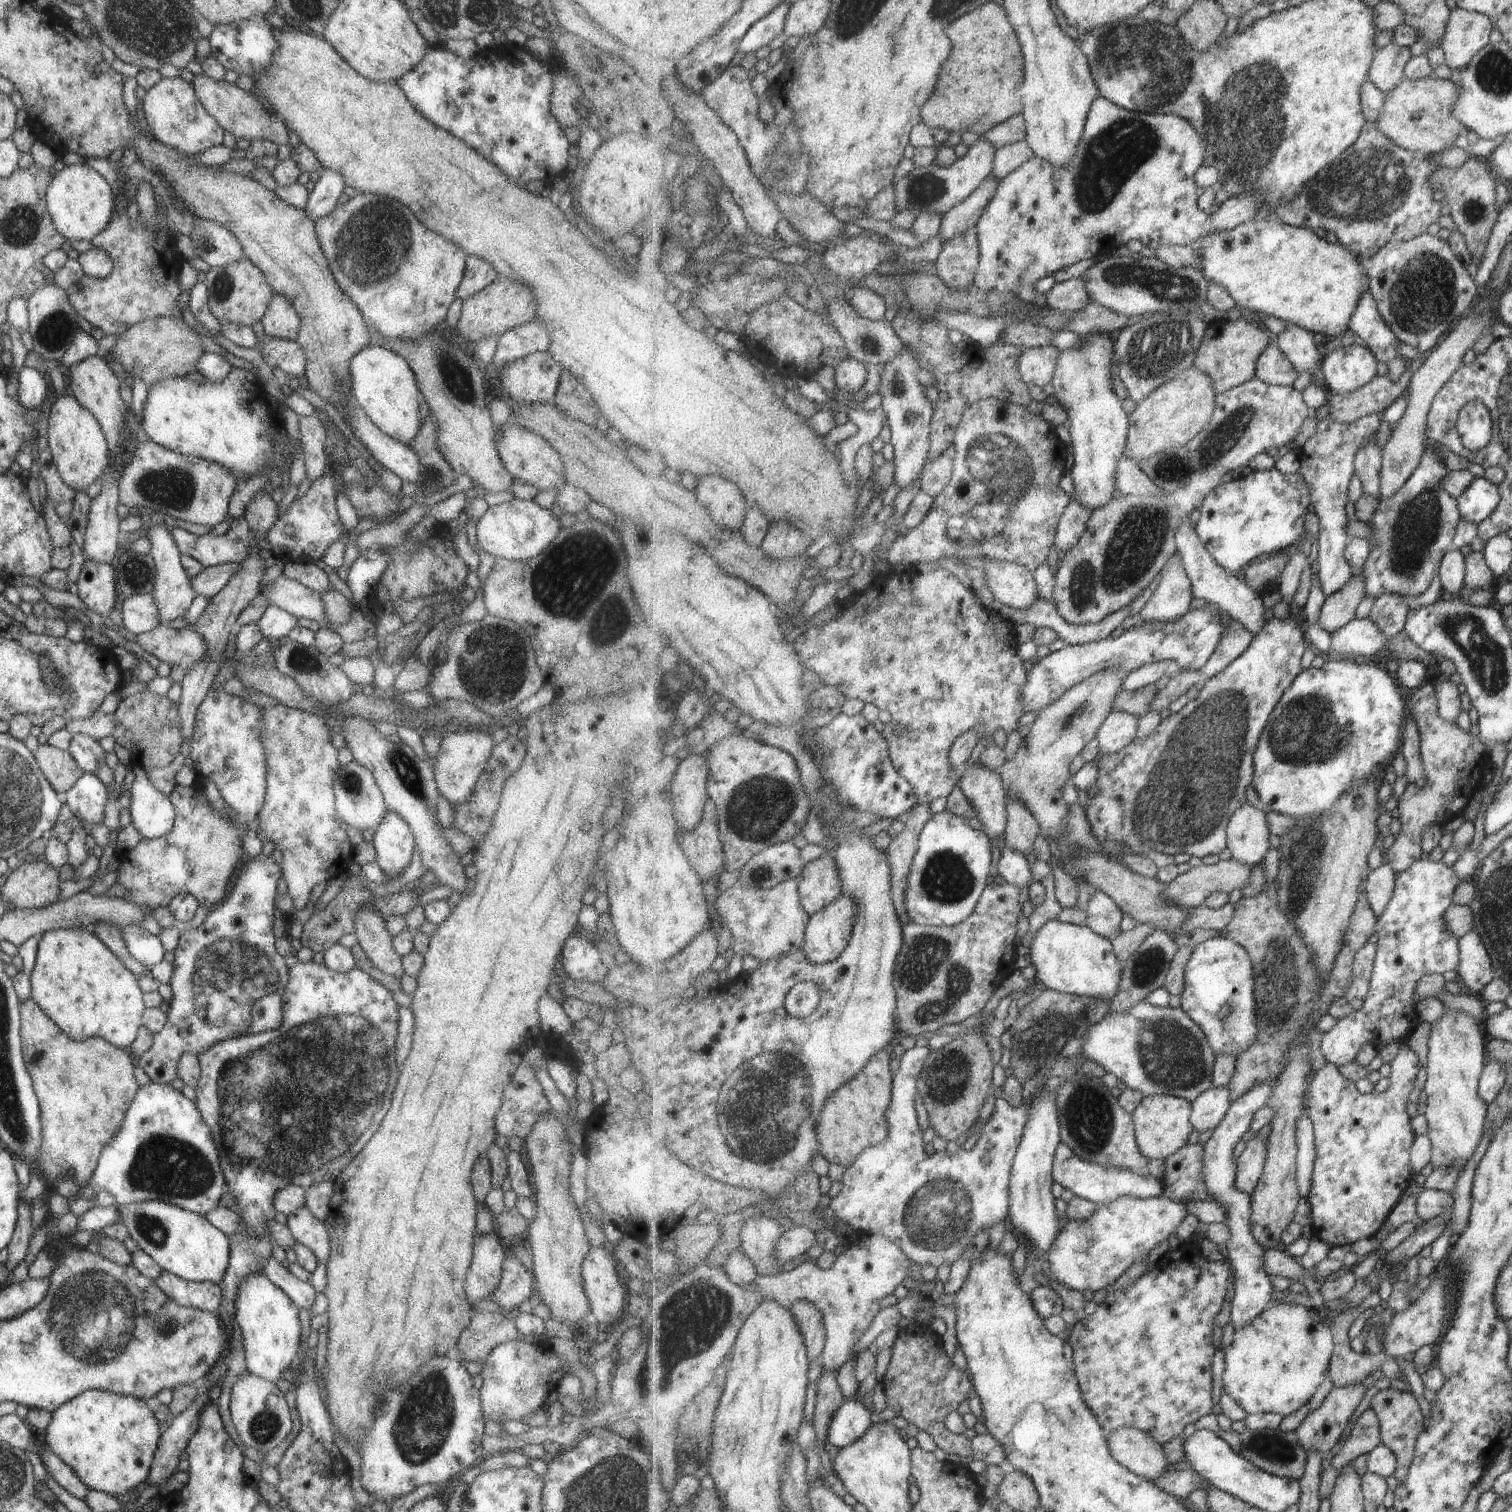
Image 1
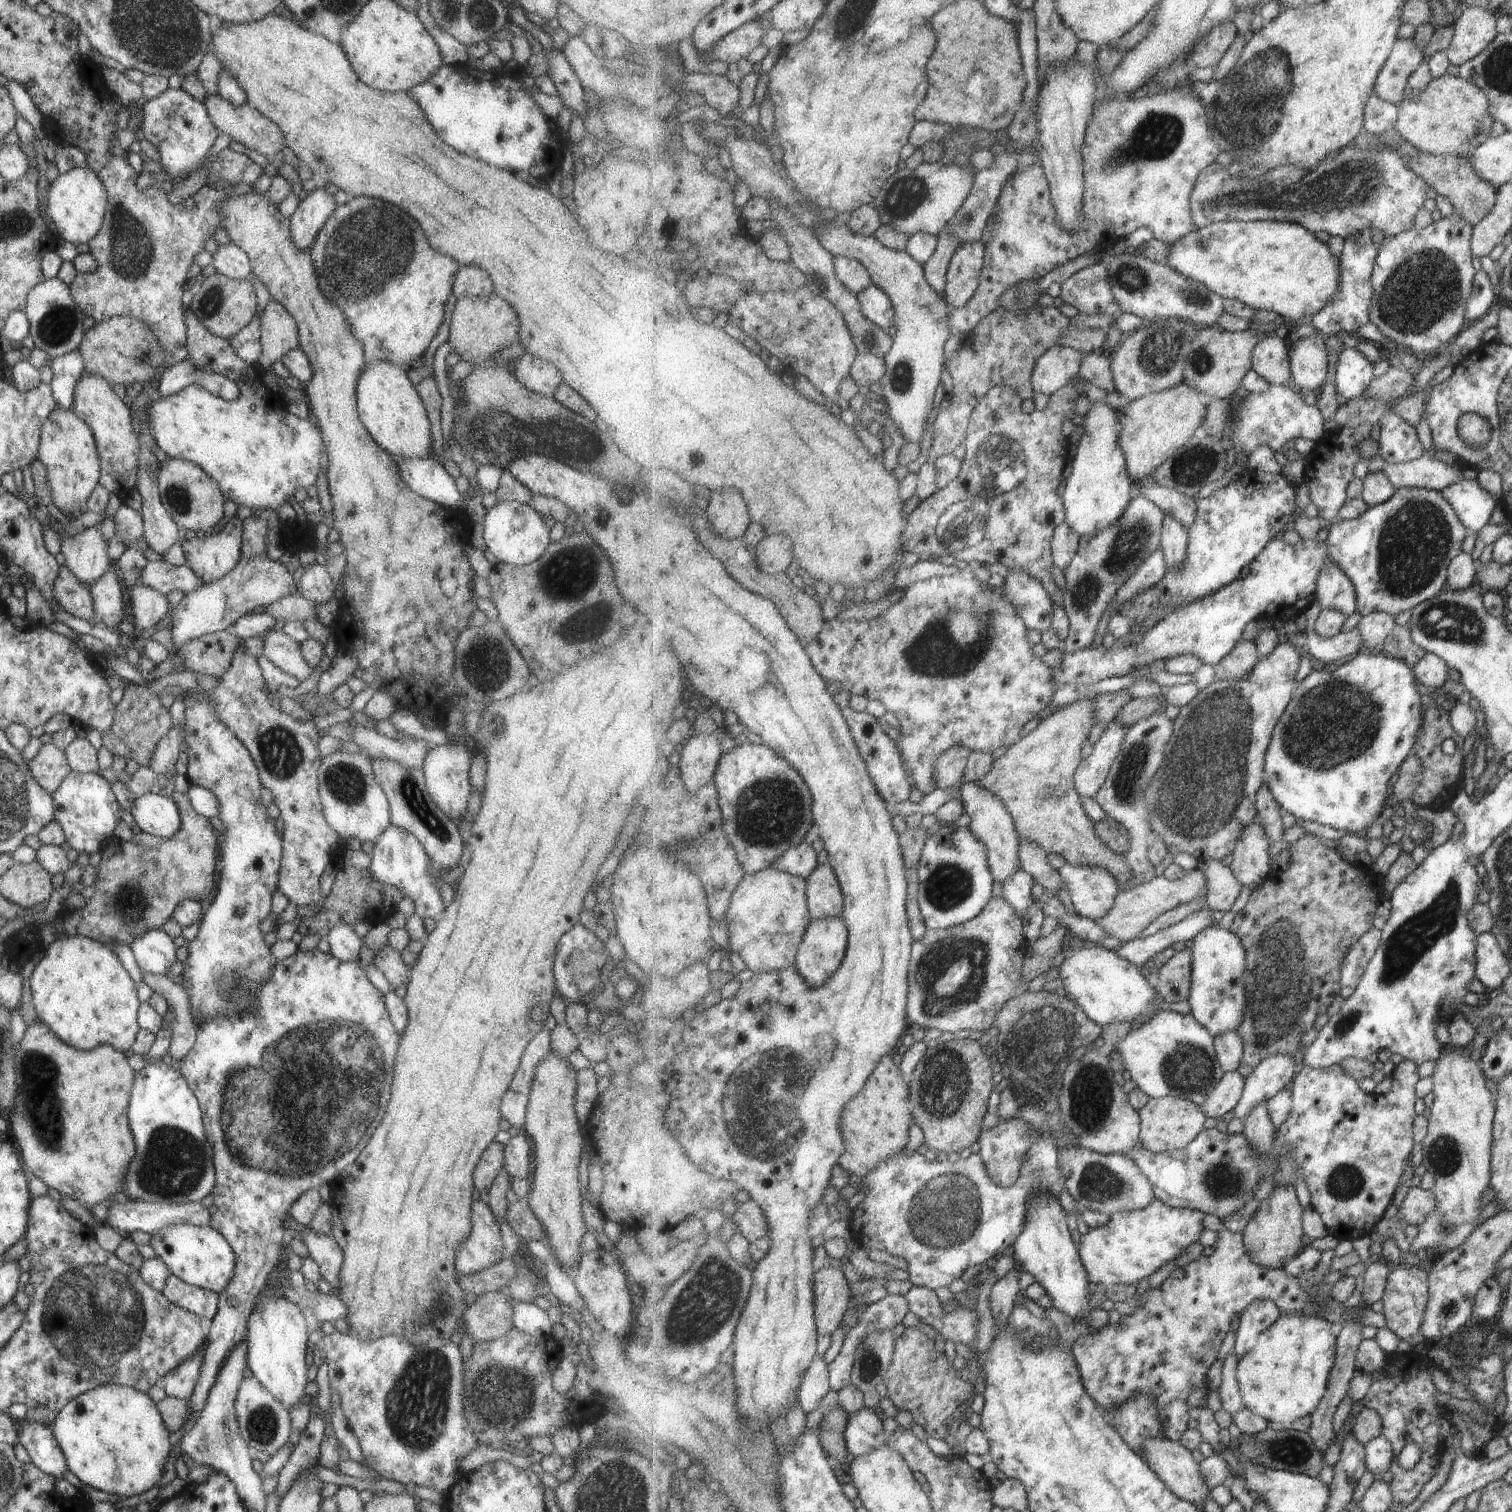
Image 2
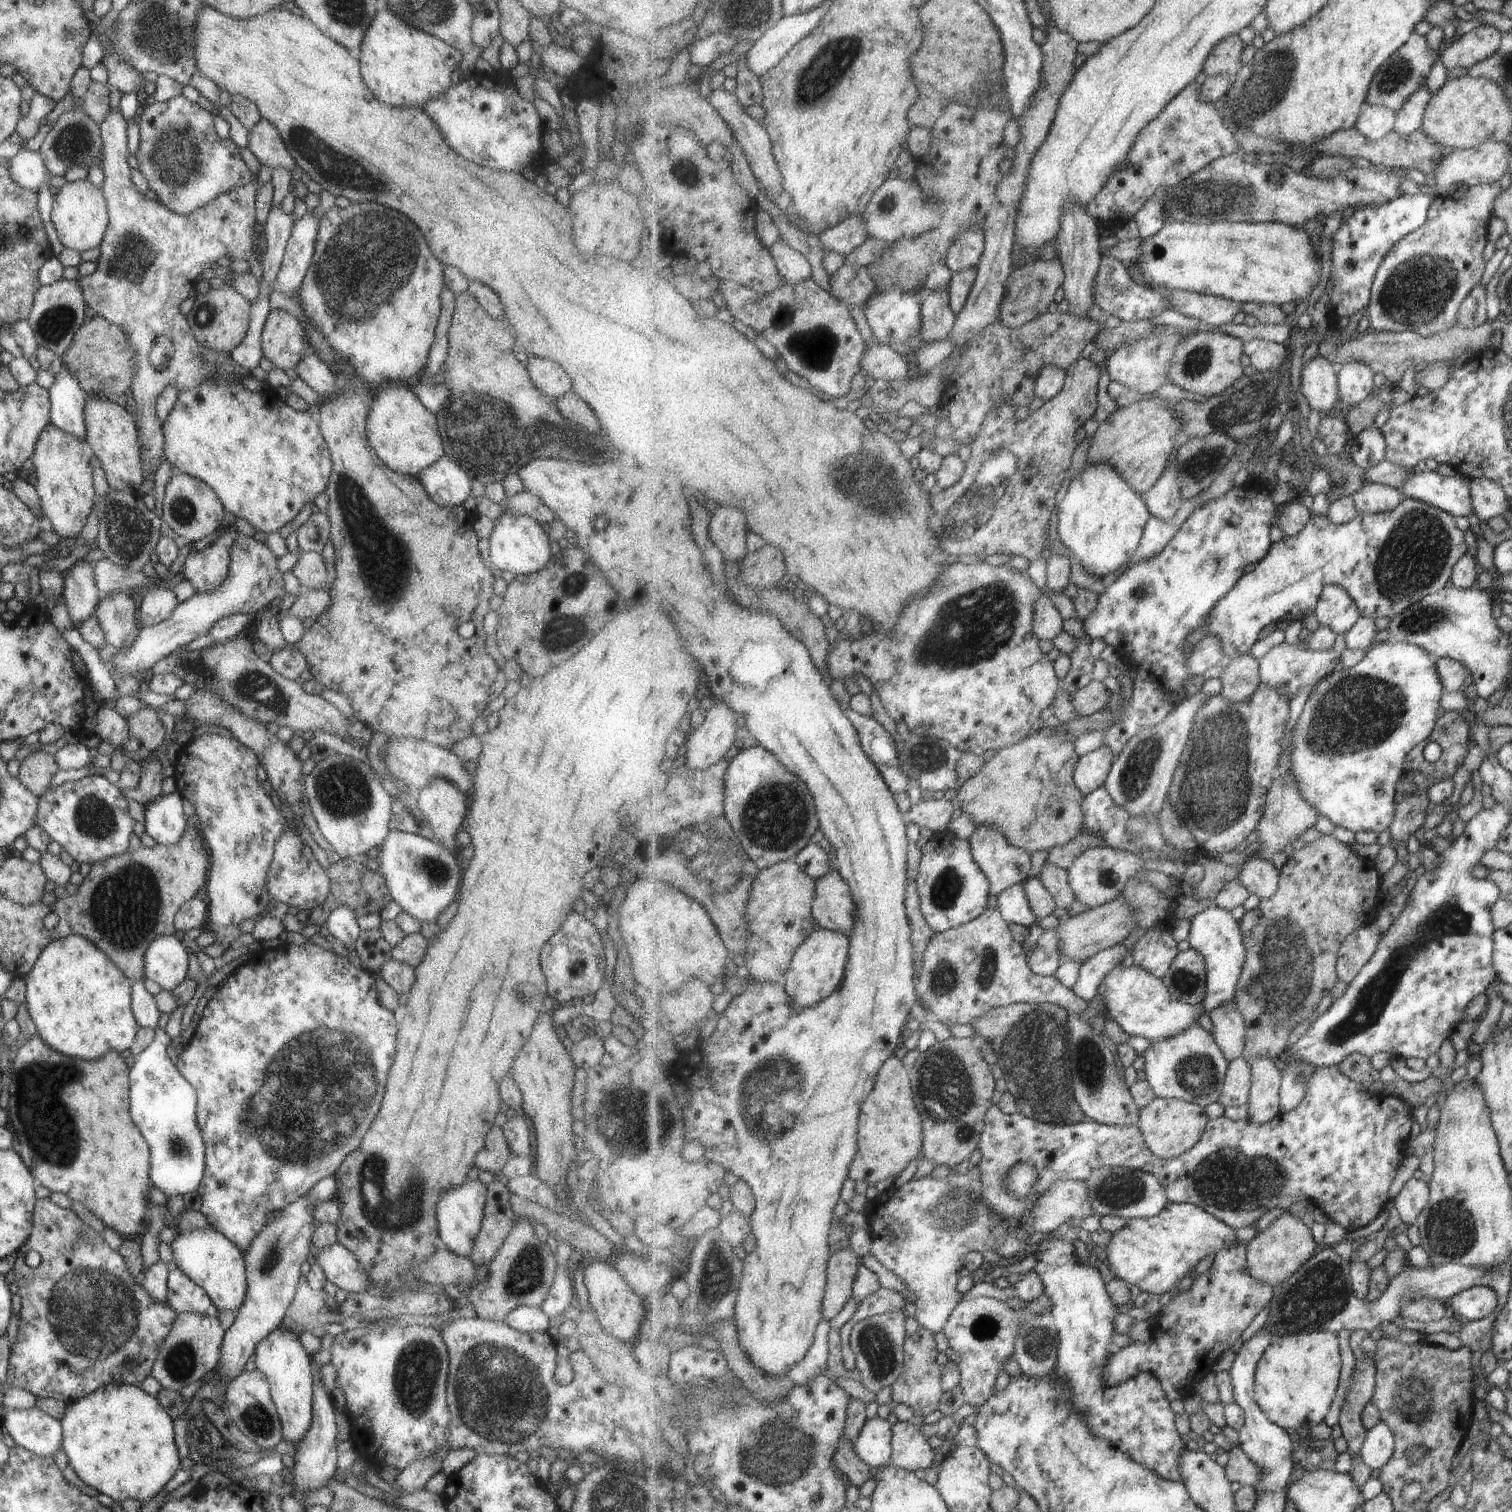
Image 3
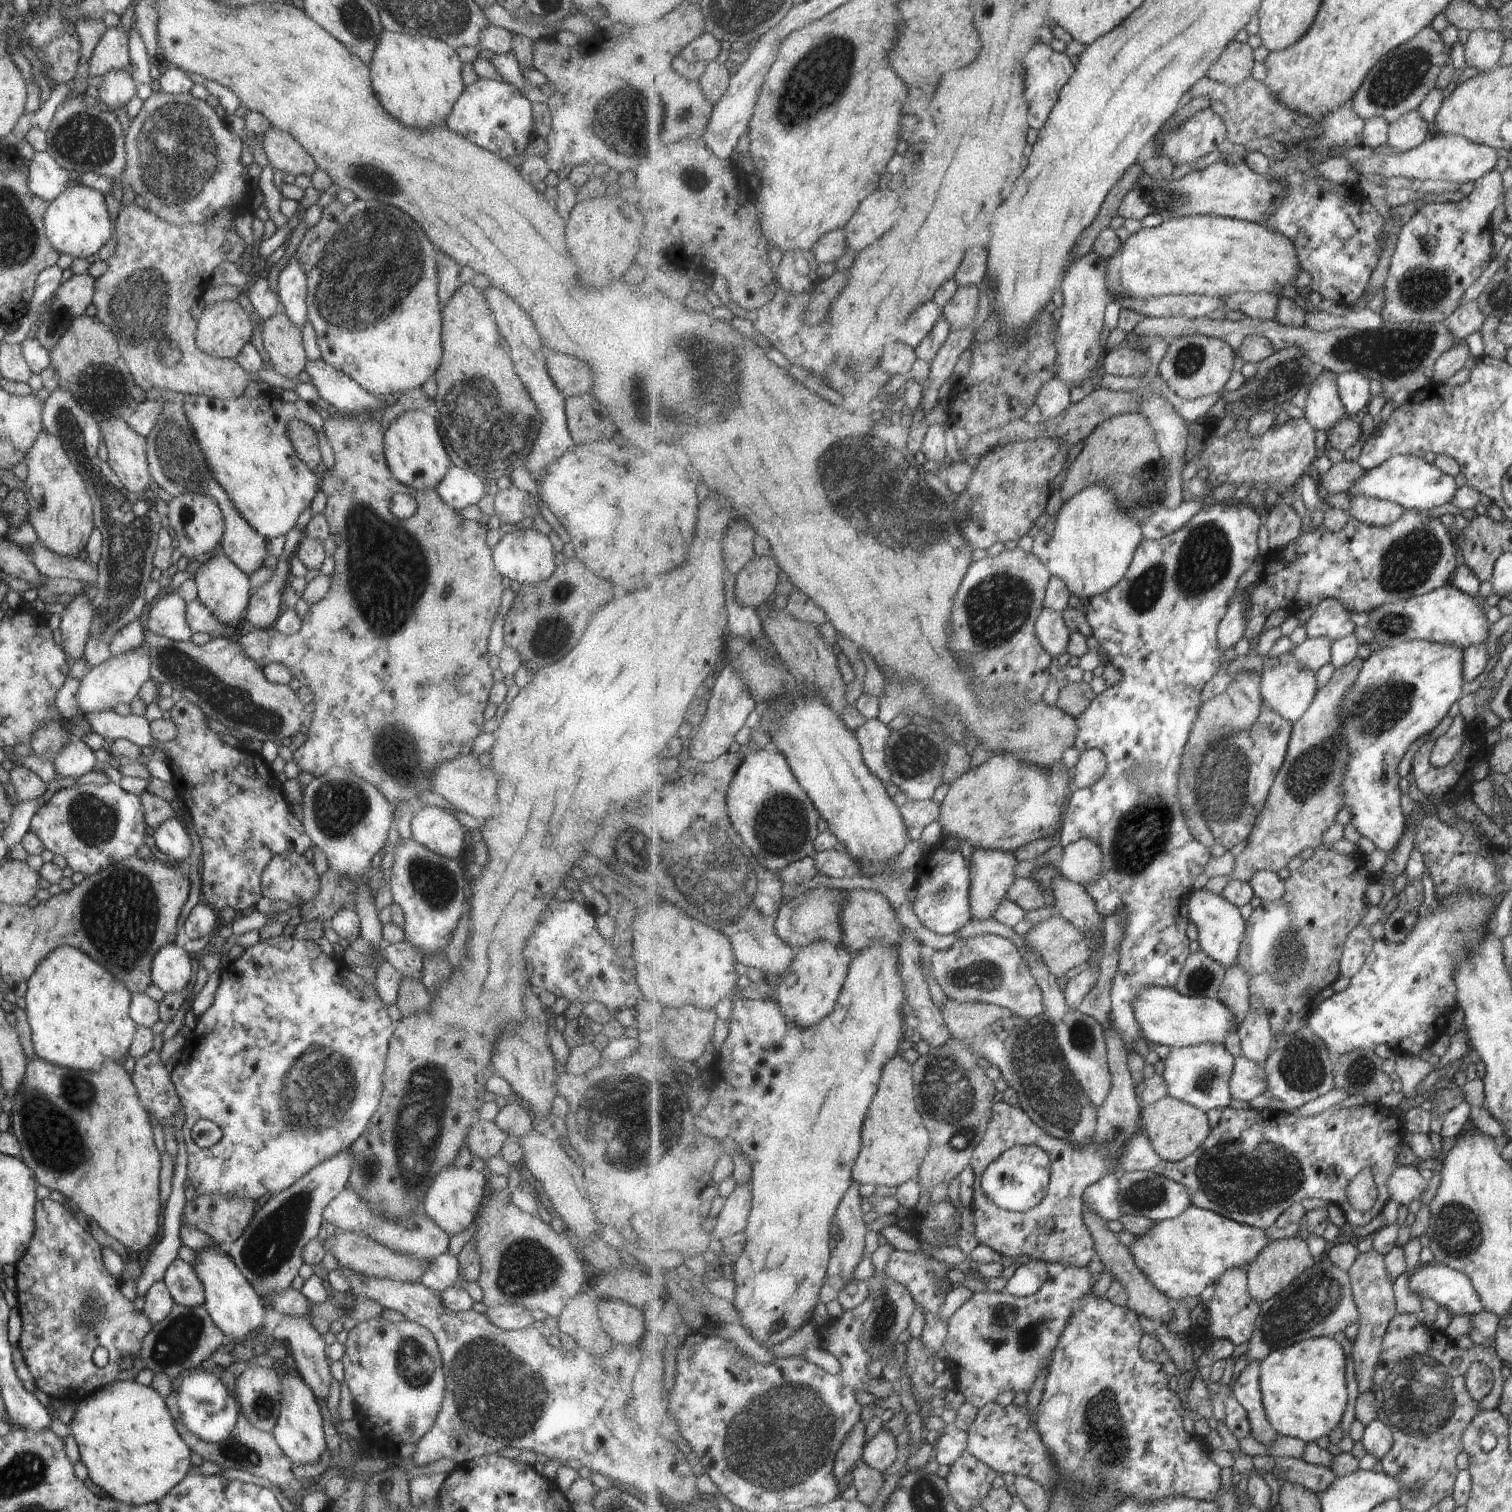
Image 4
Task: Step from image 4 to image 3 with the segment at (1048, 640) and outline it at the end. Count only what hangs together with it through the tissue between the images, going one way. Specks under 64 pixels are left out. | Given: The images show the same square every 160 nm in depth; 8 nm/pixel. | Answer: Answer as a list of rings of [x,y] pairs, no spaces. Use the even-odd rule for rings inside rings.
[[[1045,592],[1035,603],[1034,633],[1045,640],[1055,640],[1064,631],[1062,612],[1053,604],[1051,597]]]

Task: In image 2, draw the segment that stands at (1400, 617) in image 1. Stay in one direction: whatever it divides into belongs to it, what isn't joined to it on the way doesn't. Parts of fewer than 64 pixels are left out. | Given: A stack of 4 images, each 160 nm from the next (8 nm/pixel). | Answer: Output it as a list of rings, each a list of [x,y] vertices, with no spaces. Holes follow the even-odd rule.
[[[1375,611],[1362,617],[1357,628],[1361,631],[1367,651],[1376,651],[1382,648],[1396,626],[1395,615]]]

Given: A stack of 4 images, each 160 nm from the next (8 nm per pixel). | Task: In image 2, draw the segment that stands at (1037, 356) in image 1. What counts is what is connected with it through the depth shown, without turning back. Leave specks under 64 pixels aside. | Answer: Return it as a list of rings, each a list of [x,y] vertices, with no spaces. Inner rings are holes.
[[[1055,345],[1043,353],[1035,363],[1032,384],[1034,392],[1050,397],[1058,393],[1071,380],[1079,376],[1079,368],[1086,356],[1091,353],[1078,351],[1071,347]]]

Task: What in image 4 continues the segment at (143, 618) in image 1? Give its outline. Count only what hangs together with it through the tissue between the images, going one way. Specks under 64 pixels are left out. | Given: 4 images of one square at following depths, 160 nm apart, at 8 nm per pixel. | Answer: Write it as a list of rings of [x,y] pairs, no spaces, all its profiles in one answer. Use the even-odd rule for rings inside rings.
[[[177,589],[165,593],[149,608],[146,629],[171,641],[190,641],[192,633],[185,619],[185,606]]]

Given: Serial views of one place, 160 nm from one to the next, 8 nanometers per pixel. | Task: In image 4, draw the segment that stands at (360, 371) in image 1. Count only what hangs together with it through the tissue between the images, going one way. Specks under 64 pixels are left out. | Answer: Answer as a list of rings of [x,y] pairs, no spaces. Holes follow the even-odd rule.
[[[408,410],[399,414],[383,433],[383,454],[395,481],[413,490],[434,489],[451,466],[432,411]]]

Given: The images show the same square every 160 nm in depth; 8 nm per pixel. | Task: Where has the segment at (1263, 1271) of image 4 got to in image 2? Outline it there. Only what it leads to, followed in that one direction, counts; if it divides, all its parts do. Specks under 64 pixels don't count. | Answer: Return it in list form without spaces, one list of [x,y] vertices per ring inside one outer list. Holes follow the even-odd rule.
[[[1277,1185],[1272,1192],[1272,1197],[1262,1201],[1243,1232],[1251,1260],[1270,1269],[1281,1269],[1301,1253],[1306,1248],[1301,1242],[1303,1240],[1303,1224],[1301,1224],[1303,1209],[1304,1206],[1301,1206],[1294,1186]]]

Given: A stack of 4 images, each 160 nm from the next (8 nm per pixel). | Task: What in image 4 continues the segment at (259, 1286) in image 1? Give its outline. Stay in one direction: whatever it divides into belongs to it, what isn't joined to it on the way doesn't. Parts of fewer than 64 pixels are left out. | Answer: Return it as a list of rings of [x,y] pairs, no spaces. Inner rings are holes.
[[[282,1360],[274,1364],[274,1370],[281,1382],[281,1410],[271,1433],[275,1444],[287,1456],[290,1464],[305,1465],[319,1462],[326,1445],[323,1438],[322,1416],[319,1414],[314,1395],[301,1380],[296,1368],[289,1368]]]

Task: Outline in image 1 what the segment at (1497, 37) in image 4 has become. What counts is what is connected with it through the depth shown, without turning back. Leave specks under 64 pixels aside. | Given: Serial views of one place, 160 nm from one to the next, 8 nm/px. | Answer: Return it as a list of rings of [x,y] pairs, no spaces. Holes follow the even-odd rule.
[[[1466,9],[1451,10],[1450,22],[1439,49],[1449,69],[1465,68],[1473,57],[1487,45],[1491,20],[1485,14]]]

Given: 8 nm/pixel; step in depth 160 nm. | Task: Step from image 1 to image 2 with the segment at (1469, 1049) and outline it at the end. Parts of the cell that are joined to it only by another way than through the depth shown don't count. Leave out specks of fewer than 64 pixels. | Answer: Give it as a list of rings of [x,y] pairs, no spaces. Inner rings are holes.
[[[1451,1047],[1439,1055],[1431,1076],[1433,1080],[1433,1104],[1428,1116],[1427,1135],[1423,1140],[1426,1170],[1436,1180],[1433,1192],[1438,1207],[1419,1227],[1419,1233],[1409,1252],[1417,1254],[1424,1248],[1439,1256],[1458,1247],[1470,1232],[1478,1227],[1479,1197],[1490,1188],[1489,1144],[1491,1140],[1491,1118],[1494,1118],[1491,1094],[1481,1078],[1477,1055],[1465,1056],[1463,1048]]]

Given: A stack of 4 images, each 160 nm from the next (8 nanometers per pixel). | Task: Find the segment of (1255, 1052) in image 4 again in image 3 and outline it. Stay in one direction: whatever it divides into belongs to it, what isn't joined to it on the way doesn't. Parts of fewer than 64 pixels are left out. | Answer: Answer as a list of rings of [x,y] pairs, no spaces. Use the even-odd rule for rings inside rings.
[[[1254,1057],[1252,1089],[1248,1102],[1247,1118],[1255,1124],[1271,1122],[1282,1114],[1280,1110],[1282,1070],[1274,1059]]]

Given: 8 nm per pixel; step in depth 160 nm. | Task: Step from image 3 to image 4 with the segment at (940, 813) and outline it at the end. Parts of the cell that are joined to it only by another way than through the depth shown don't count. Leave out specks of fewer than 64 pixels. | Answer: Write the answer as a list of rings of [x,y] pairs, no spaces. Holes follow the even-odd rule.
[[[931,799],[910,801],[899,807],[903,820],[906,821],[908,834],[911,840],[920,841],[921,832],[931,824],[939,821],[941,805]]]

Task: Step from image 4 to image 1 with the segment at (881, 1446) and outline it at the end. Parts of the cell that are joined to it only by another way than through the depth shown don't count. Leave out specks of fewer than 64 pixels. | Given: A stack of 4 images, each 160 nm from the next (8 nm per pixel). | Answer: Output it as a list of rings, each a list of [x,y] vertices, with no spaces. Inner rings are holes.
[[[857,1399],[845,1401],[832,1416],[829,1442],[840,1449],[861,1438],[873,1426],[870,1411]]]

